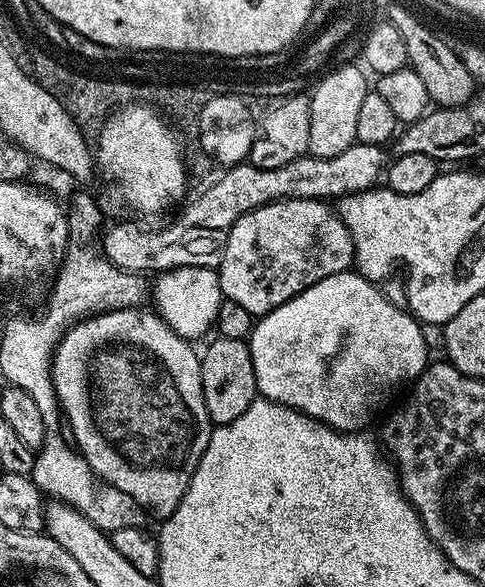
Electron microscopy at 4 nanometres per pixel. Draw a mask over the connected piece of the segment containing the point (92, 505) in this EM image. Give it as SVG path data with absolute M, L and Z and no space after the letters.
M45 430L45 440L35 455L34 468L30 475L37 487L47 493L52 492L50 494L57 499L72 505L103 532L113 532L120 528L141 529L145 520L148 520L146 510L131 495L102 483L85 457L68 442L67 445L64 438L62 432L50 434L50 430Z

